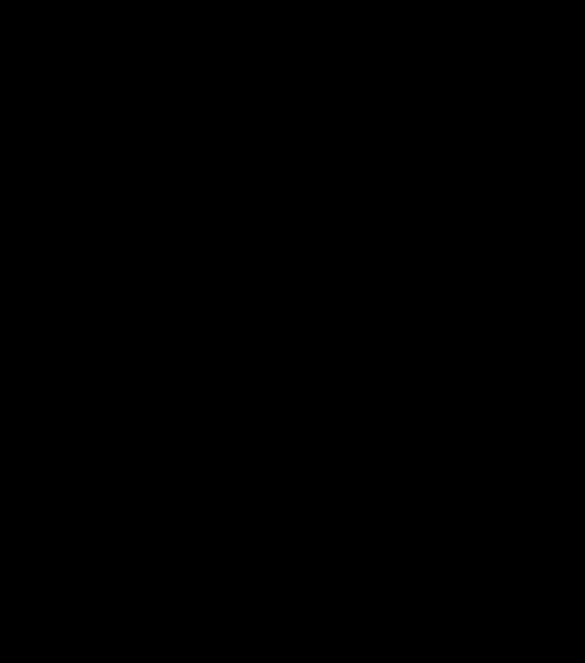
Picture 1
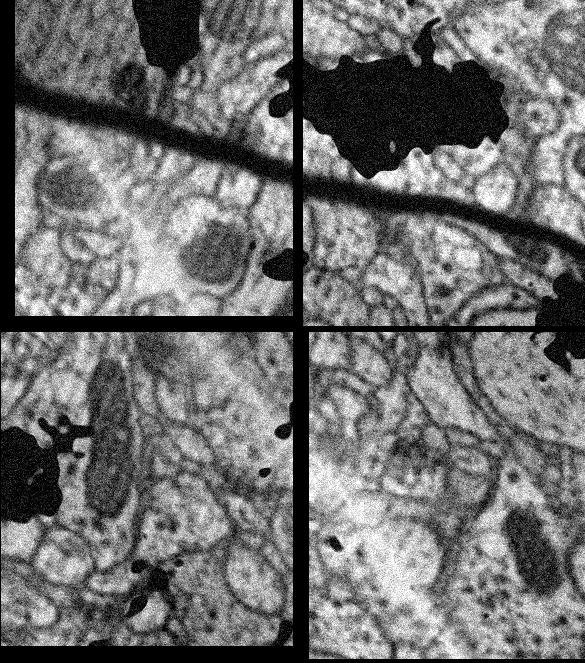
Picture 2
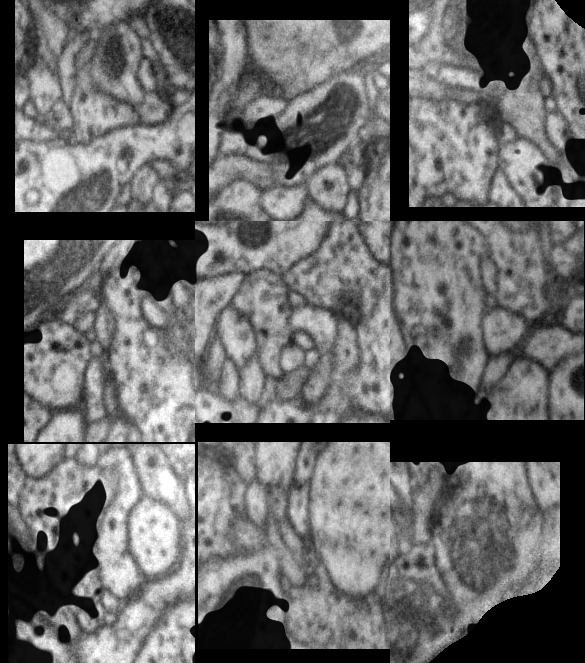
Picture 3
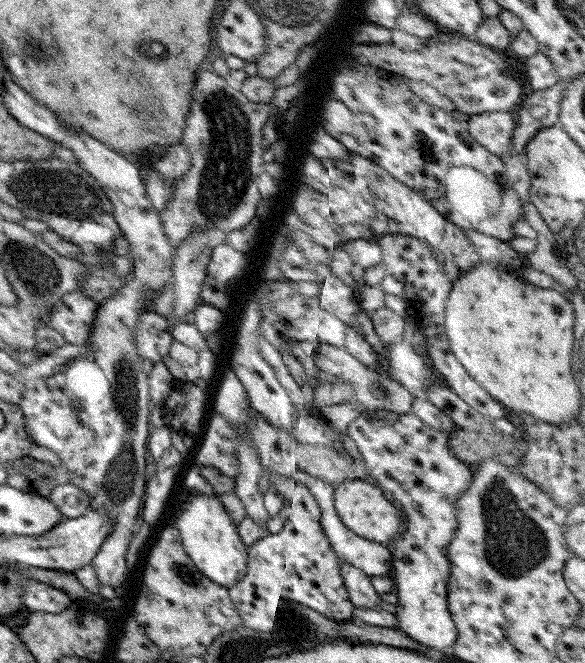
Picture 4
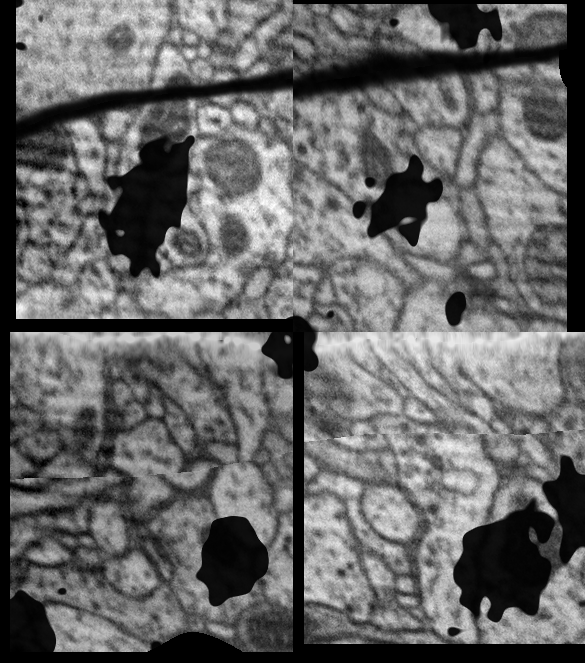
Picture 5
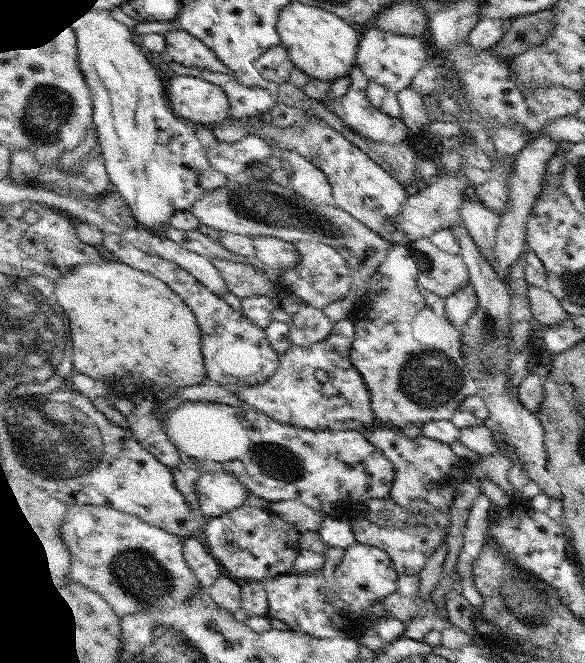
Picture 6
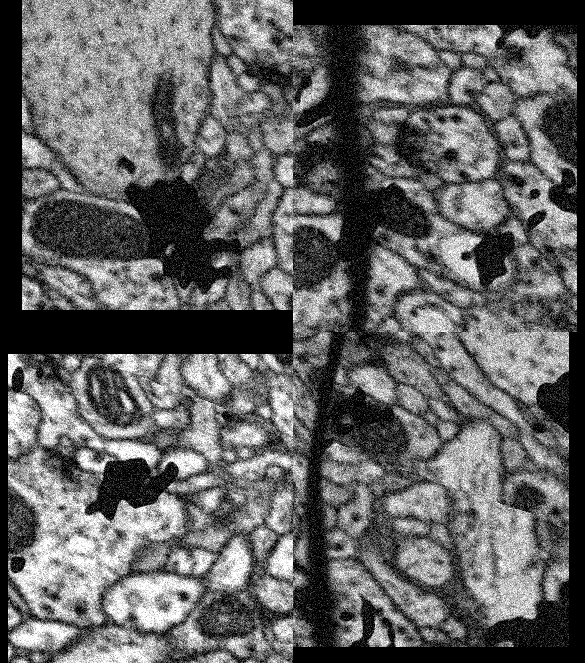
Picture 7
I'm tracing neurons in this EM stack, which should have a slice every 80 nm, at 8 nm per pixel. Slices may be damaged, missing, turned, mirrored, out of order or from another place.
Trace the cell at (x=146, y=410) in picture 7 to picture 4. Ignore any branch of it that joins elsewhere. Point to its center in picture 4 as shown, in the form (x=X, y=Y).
(x=37, y=272)

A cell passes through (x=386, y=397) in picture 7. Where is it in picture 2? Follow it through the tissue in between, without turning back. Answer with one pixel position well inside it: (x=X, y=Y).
(x=324, y=346)

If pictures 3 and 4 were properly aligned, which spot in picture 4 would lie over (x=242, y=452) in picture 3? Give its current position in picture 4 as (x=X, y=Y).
(x=389, y=396)

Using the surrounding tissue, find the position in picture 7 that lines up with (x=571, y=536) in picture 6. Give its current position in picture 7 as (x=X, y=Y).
(x=217, y=25)

